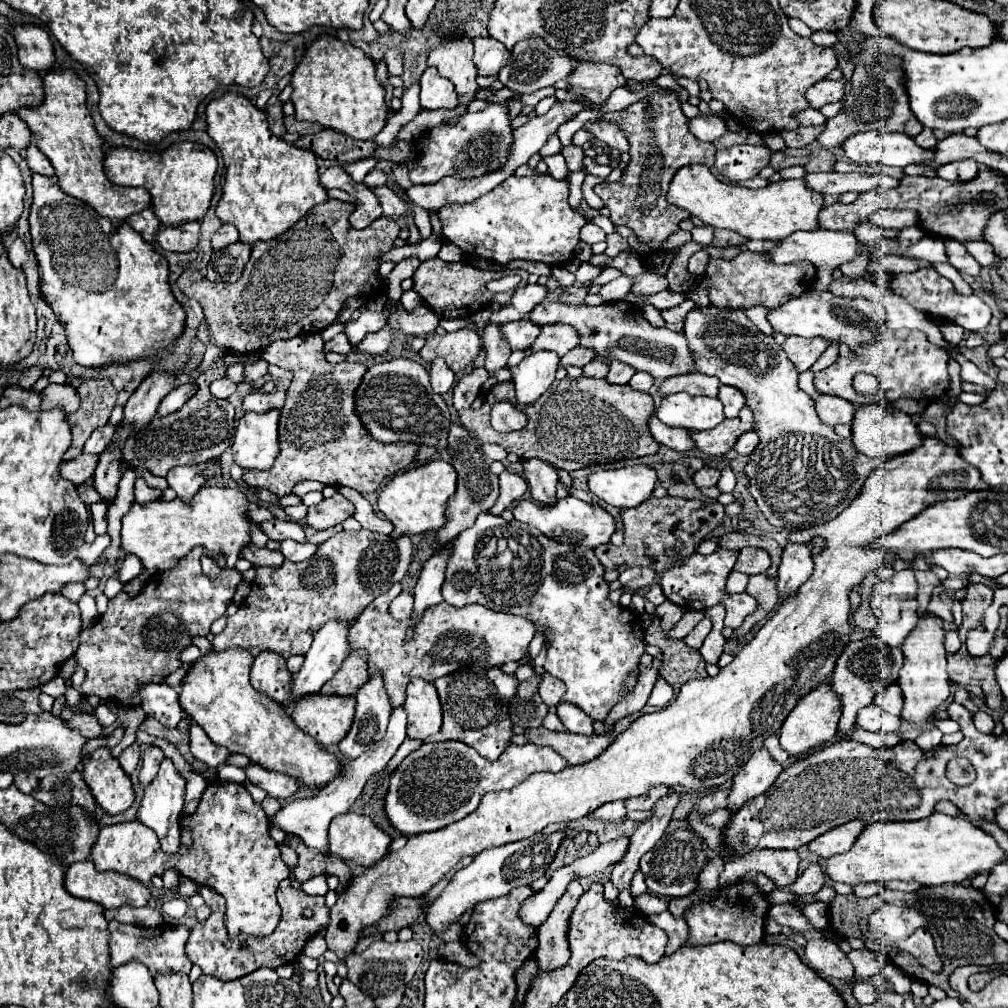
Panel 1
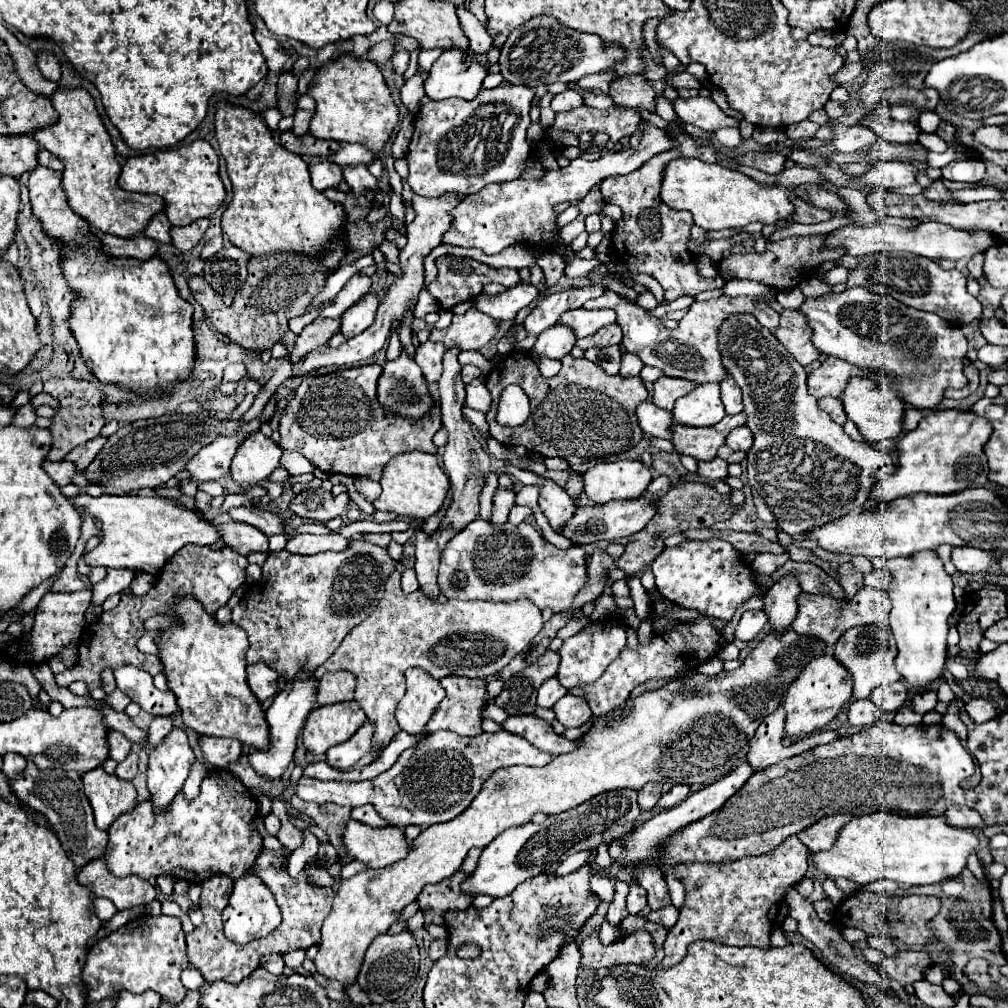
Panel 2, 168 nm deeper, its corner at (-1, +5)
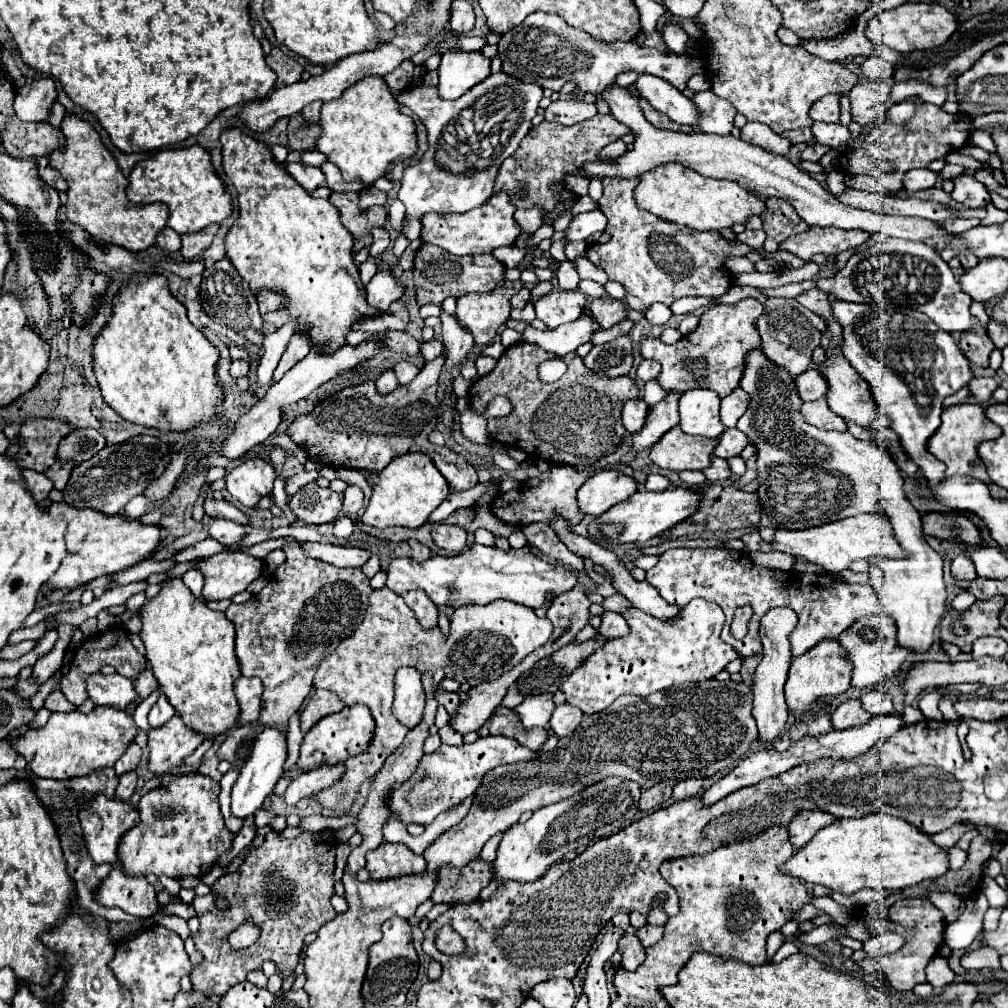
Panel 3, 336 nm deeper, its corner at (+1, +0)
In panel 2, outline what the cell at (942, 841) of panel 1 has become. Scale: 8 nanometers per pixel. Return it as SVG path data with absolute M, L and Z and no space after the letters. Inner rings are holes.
M875 811L871 815L853 817L847 825L843 825L837 833L837 839L831 849L819 851L813 855L813 865L817 871L825 873L827 877L845 877L855 881L857 885L867 885L877 879L891 879L899 885L929 885L941 883L945 877L957 877L967 863L969 853L973 853L979 845L979 839L971 829L955 829L945 823L945 815L939 817L901 817L891 815L887 811Z

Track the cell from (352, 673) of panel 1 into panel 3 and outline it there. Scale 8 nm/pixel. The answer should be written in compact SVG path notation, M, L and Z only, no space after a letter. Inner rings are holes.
M313 690L301 712L301 732L307 732L323 716L343 710L343 706L345 704L341 702L341 698L337 698L337 694L331 694L329 690Z

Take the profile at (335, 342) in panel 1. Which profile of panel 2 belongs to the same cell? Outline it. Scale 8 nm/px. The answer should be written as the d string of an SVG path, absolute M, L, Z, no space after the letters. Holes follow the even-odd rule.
M367 293L363 299L359 299L355 305L351 305L343 315L341 315L341 333L351 339L365 331L369 325L375 321L375 313L379 307L379 297L377 293Z

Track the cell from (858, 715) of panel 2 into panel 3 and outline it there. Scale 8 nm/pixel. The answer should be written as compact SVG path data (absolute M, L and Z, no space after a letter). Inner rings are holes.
M847 700L833 712L831 724L833 724L833 728L843 730L843 728L851 728L851 726L863 726L871 718L873 716L863 710L859 700Z

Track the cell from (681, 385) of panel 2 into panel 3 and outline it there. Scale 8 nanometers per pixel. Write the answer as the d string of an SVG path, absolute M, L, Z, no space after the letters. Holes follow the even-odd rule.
M669 392L667 398L649 408L645 426L637 434L633 434L633 450L653 446L667 430L679 424L679 412L677 412L679 396L681 396L679 392Z

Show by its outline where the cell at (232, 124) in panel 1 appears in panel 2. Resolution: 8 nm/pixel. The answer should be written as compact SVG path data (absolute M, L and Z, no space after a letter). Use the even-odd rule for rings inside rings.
M231 103L217 105L215 137L219 141L221 155L227 163L227 175L233 183L233 201L221 219L223 233L229 237L229 241L251 257L257 257L257 255L269 257L277 253L299 253L299 255L317 259L317 263L325 271L331 271L331 273L337 271L341 265L343 253L347 249L345 239L343 239L345 211L341 203L329 201L321 191L317 191L311 185L311 179L307 173L309 165L299 155L287 153L287 149L279 145L275 135L267 129L267 125L257 113L231 105Z

